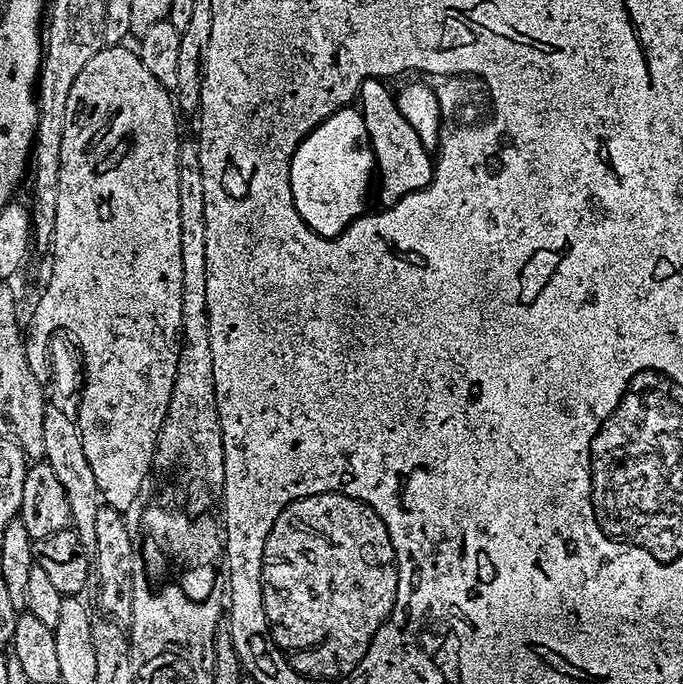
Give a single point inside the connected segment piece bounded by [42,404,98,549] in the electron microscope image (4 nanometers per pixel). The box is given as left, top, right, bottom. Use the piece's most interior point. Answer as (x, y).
(62, 447)

